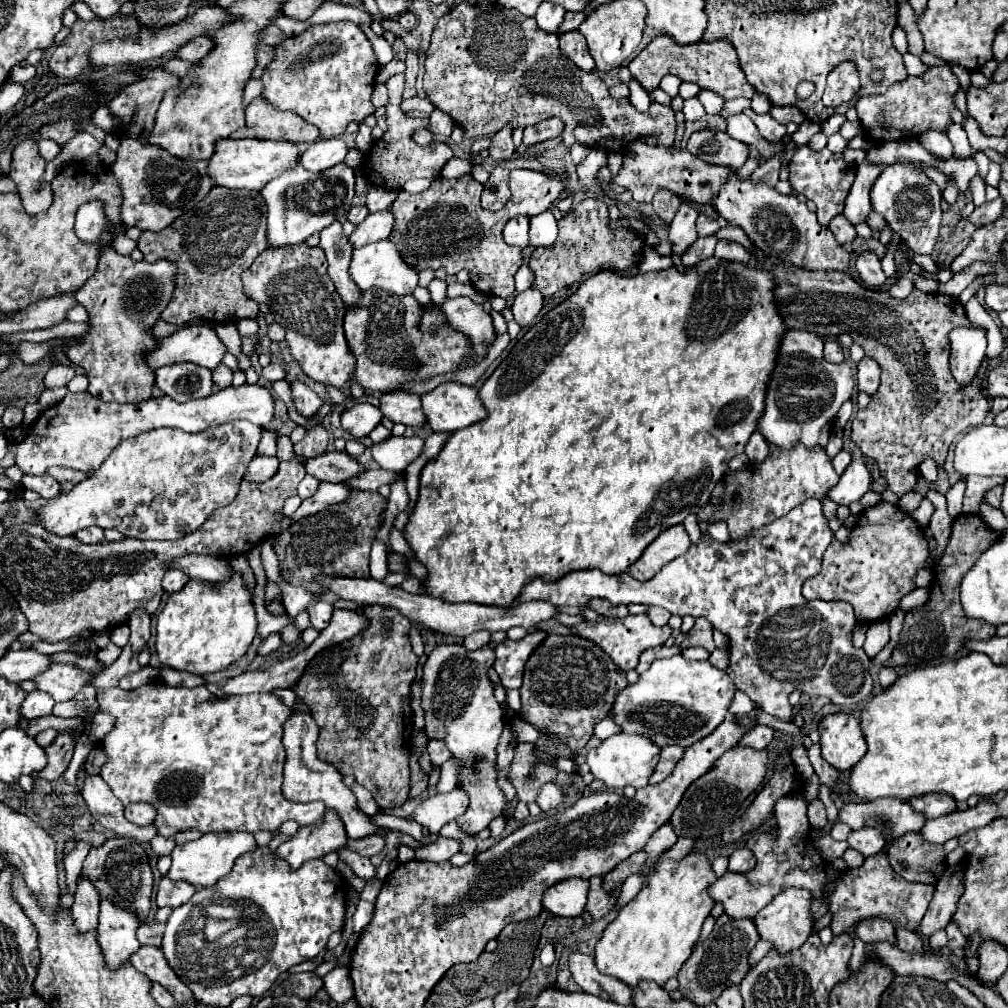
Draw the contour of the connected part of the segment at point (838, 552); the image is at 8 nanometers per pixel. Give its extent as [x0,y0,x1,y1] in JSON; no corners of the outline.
[803,501,929,623]

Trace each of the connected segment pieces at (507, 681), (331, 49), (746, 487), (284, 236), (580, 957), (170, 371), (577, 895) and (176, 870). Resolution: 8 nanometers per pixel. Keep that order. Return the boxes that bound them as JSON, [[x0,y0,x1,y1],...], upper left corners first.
[[495,631,547,689],[263,21,379,139],[697,445,839,539],[261,163,355,247],[569,953,631,1005],[155,365,213,403],[543,879,589,917],[167,831,257,887]]

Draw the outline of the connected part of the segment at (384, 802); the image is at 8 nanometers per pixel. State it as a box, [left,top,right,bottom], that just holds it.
[293,605,419,811]

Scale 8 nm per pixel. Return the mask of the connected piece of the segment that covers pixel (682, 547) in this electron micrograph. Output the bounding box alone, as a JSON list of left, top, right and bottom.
[627,523,691,581]

